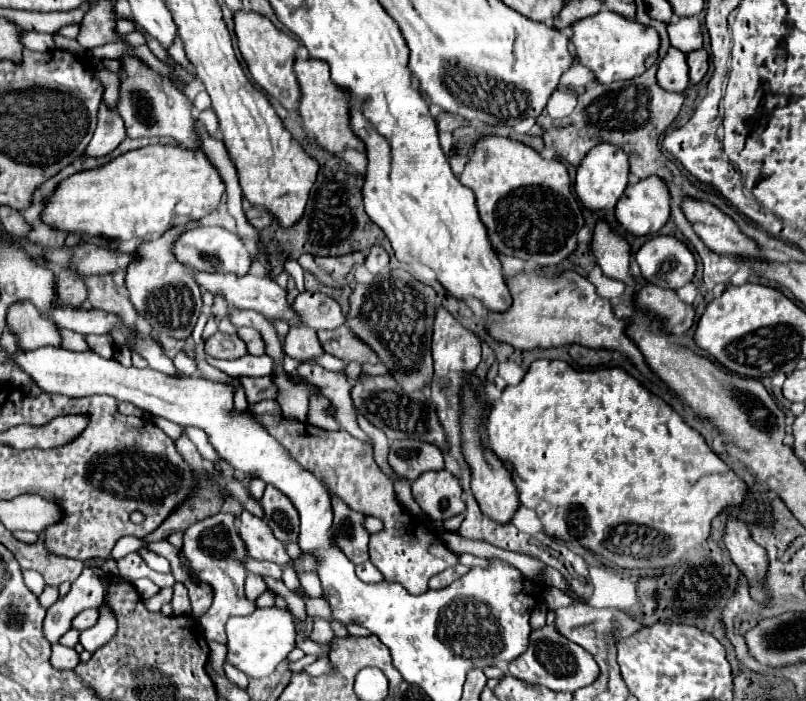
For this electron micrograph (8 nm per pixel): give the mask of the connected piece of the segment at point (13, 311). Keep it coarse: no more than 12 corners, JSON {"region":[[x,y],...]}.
{"region":[[28,300],[14,302],[6,330],[18,350],[60,346],[56,322]]}

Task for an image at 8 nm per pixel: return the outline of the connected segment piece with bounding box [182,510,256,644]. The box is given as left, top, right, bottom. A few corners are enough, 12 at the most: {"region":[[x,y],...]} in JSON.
{"region":[[234,512],[184,534],[192,576],[214,588],[200,618],[204,636],[226,644],[228,616],[252,612],[244,594],[246,546]]}

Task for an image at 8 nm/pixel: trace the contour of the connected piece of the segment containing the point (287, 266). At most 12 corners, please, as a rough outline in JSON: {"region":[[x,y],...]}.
{"region":[[294,258],[284,262],[284,270],[296,280],[296,288],[304,292],[302,266]]}

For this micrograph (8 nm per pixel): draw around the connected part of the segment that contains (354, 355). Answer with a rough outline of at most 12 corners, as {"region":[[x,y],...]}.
{"region":[[346,324],[320,330],[322,348],[336,358],[378,364],[378,354]]}

